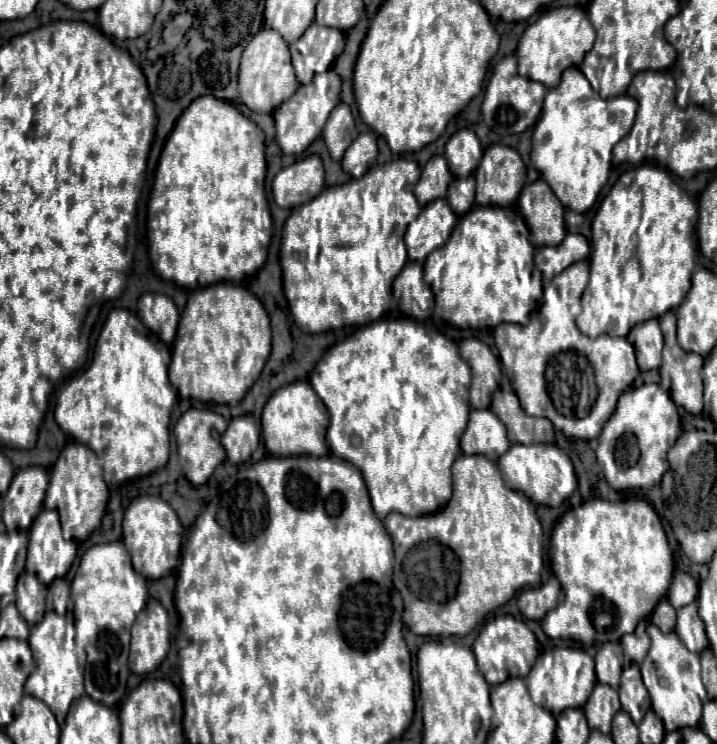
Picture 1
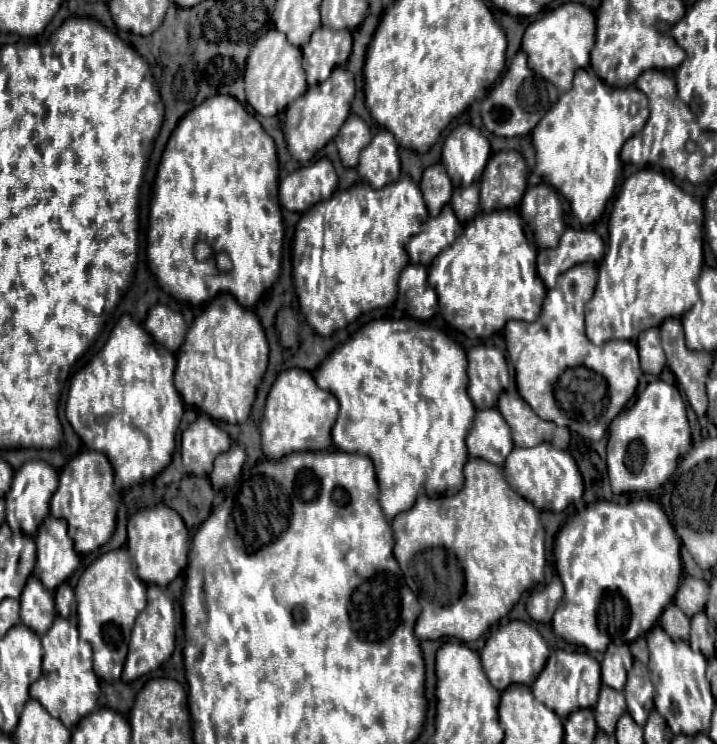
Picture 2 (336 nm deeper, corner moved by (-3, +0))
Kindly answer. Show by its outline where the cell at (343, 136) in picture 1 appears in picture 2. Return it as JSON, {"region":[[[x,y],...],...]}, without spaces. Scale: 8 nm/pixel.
{"region":[[[351,114],[349,120],[341,126],[341,132],[335,136],[335,144],[343,166],[357,166],[359,152],[369,144],[369,140],[371,132],[367,124],[357,114]]]}

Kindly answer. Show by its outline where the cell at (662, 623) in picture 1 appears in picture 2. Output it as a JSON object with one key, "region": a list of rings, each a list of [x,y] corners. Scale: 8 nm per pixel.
{"region":[[[669,604],[669,608],[665,608],[659,618],[659,626],[665,628],[673,640],[689,640],[689,618],[675,604]]]}

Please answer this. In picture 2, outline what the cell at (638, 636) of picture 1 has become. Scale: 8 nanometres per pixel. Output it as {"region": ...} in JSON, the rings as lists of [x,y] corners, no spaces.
{"region":[[[641,636],[641,638],[633,640],[633,644],[629,644],[629,650],[631,650],[631,654],[633,654],[633,658],[635,658],[635,660],[639,660],[639,662],[647,664],[647,660],[649,660],[649,650],[647,650],[645,636]]]}

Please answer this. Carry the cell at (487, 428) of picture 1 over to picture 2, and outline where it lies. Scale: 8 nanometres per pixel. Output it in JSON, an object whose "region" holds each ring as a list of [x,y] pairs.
{"region":[[[497,408],[477,410],[467,436],[467,450],[473,458],[483,458],[491,464],[503,466],[505,458],[513,450],[513,440],[509,426]]]}

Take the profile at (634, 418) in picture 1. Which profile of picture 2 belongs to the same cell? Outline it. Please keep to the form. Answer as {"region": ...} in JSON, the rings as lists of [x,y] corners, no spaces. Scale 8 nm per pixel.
{"region":[[[663,380],[651,382],[635,404],[623,410],[609,426],[607,472],[613,494],[643,492],[663,486],[691,448],[691,430],[679,390]]]}

